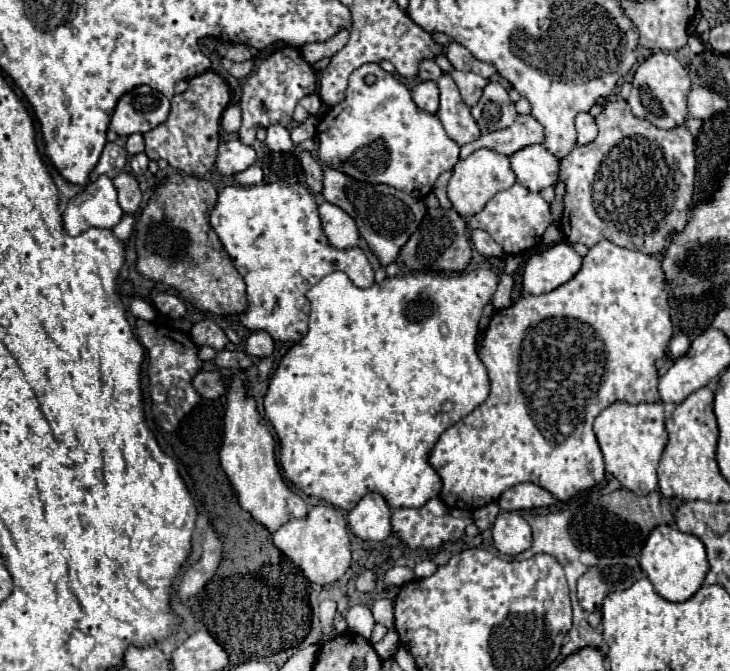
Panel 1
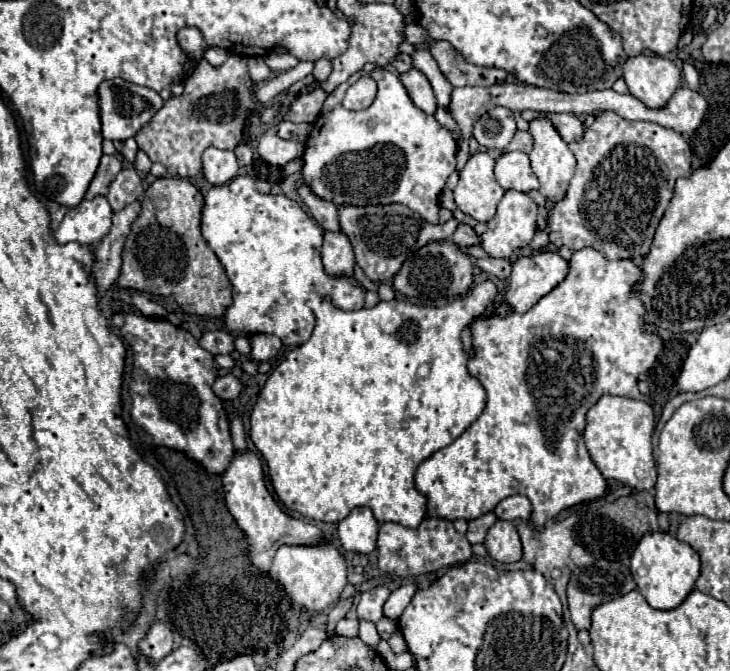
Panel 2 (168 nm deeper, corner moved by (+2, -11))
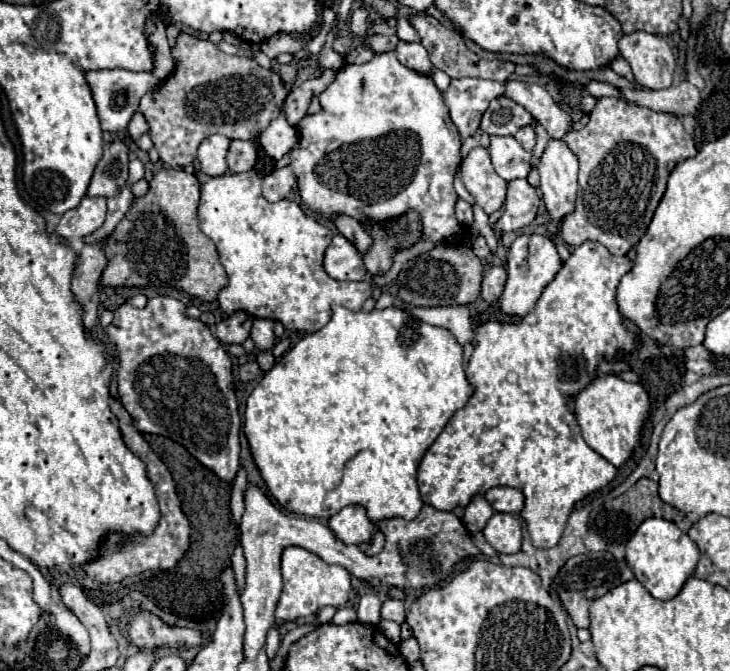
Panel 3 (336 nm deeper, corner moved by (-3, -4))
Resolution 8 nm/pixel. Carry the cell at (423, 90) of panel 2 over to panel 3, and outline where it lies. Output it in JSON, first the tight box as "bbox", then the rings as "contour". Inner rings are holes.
{"bbox":[395,40,431,74],"contour":[[[399,40],[395,46],[395,54],[401,60],[401,64],[405,64],[405,66],[409,66],[417,72],[425,72],[425,74],[431,72],[431,60],[429,60],[429,54],[423,48],[423,44]]]}

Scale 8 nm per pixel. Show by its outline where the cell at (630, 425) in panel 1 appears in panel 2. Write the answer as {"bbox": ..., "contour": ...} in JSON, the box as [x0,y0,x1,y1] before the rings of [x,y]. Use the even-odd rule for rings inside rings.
{"bbox":[584,395,658,491],"contour":[[[604,395],[586,415],[584,441],[592,461],[606,479],[620,481],[634,491],[650,491],[658,475],[658,465],[652,455],[654,427],[654,411],[646,401]]]}

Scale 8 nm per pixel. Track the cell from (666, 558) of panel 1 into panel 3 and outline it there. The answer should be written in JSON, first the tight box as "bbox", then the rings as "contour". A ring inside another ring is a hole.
{"bbox":[625,518,699,600],"contour":[[[647,518],[627,542],[625,560],[631,566],[635,578],[651,592],[651,596],[657,600],[671,600],[681,590],[685,580],[693,574],[699,552],[697,544],[693,544],[687,532],[679,530],[675,522],[669,522],[665,518]]]}

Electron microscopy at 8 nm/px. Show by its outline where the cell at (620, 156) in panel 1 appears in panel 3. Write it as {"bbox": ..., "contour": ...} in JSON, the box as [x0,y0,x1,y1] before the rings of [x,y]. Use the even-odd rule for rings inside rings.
{"bbox":[561,98,697,256],"contour":[[[601,98],[589,116],[589,124],[577,132],[567,132],[563,142],[579,160],[579,194],[575,212],[569,214],[561,224],[561,238],[571,248],[577,248],[587,240],[595,240],[615,256],[625,256],[645,234],[653,212],[665,194],[669,172],[681,160],[697,154],[693,138],[685,132],[675,114],[653,112],[651,108],[631,106],[615,98]]]}

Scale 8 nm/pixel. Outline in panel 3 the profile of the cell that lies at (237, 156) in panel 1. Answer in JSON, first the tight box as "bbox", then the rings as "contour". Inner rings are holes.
{"bbox":[197,134,231,176],"contour":[[[213,134],[199,144],[197,160],[199,160],[201,172],[205,172],[207,176],[223,176],[229,172],[227,160],[225,160],[227,150],[229,150],[229,142],[231,140],[227,136]]]}

